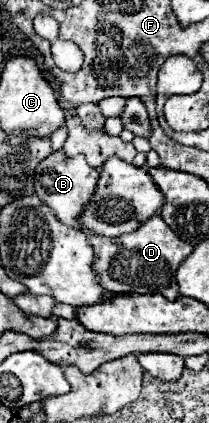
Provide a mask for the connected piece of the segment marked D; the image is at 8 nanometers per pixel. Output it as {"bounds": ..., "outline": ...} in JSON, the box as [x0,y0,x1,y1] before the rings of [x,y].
{"bounds":[88,214,192,300],"outline":[[[158,214],[130,234],[120,238],[90,236],[88,244],[94,250],[94,272],[100,278],[104,290],[116,294],[158,292],[168,300],[176,300],[180,296],[176,284],[176,268],[192,252],[192,246],[180,240]]]}

